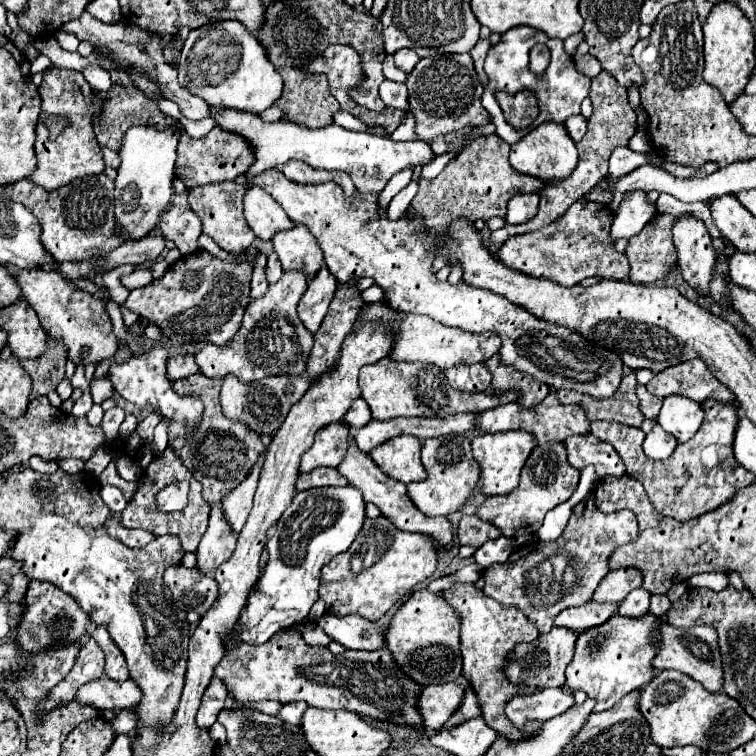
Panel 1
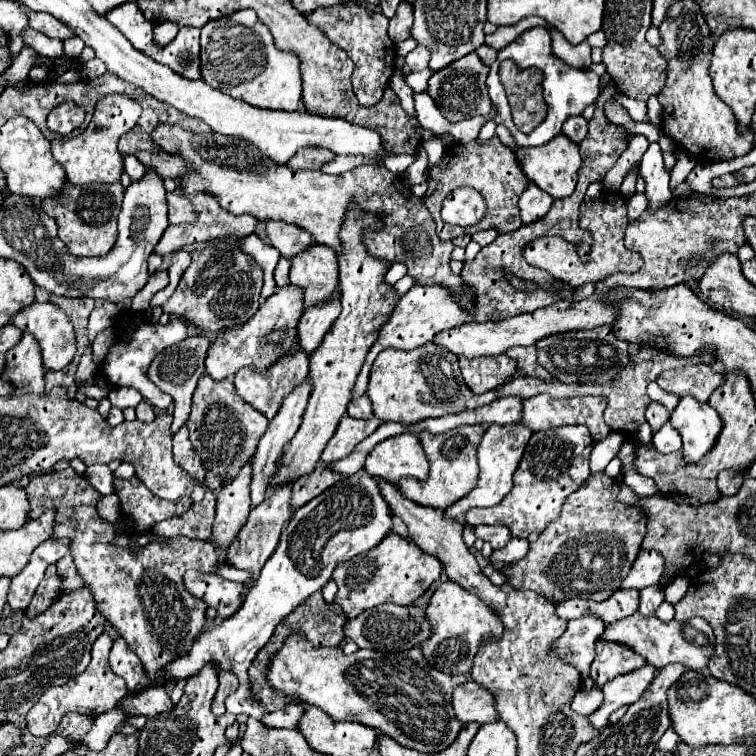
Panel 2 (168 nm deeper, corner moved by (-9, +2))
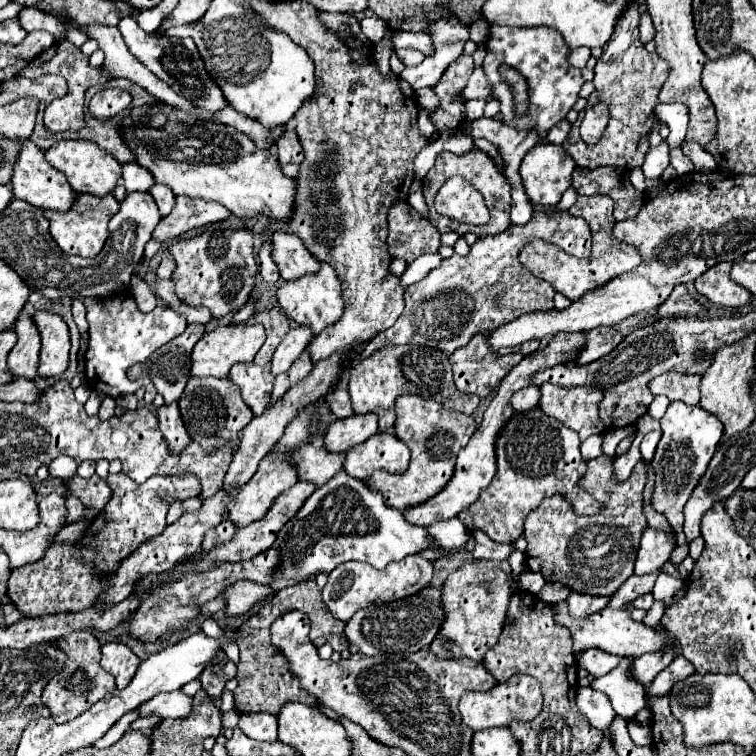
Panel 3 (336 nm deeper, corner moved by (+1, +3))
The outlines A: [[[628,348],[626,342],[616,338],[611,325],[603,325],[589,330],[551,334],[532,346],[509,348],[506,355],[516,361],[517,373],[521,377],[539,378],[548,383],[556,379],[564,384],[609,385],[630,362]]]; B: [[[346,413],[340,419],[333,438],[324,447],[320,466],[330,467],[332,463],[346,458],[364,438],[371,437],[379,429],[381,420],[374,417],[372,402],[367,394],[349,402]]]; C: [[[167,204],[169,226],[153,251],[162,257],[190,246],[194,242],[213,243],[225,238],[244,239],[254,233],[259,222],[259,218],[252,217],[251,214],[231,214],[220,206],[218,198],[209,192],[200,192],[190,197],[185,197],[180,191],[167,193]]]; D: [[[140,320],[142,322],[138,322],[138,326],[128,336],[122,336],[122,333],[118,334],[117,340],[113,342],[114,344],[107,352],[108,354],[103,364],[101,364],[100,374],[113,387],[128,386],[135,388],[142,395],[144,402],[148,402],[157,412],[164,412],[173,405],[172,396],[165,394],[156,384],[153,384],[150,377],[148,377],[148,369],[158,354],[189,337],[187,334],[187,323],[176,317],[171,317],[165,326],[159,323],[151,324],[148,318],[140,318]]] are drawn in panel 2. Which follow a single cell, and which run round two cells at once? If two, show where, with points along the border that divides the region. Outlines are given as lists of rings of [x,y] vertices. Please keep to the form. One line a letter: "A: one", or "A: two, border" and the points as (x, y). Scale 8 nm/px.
A: two, border (535, 345), (536, 360), (555, 378)
B: two, border (347, 412), (350, 416), (356, 418), (373, 417)
C: two, border (190, 197), (191, 204), (196, 213), (195, 220), (186, 224), (169, 225)
D: one

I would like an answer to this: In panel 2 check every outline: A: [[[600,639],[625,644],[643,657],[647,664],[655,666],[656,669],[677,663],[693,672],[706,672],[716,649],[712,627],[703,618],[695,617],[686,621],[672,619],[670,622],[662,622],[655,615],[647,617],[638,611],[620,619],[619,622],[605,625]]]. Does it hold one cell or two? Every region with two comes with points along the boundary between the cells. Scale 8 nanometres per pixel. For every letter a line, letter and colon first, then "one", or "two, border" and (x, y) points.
A: one

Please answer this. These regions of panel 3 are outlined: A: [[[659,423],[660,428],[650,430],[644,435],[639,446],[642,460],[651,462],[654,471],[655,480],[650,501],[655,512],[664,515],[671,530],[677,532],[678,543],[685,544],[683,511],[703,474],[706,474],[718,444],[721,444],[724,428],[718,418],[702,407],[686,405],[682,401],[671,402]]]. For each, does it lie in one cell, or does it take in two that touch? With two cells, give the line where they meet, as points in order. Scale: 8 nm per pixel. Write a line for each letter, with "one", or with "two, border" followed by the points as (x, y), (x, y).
A: two, border (660, 428), (660, 439), (657, 442), (651, 461)

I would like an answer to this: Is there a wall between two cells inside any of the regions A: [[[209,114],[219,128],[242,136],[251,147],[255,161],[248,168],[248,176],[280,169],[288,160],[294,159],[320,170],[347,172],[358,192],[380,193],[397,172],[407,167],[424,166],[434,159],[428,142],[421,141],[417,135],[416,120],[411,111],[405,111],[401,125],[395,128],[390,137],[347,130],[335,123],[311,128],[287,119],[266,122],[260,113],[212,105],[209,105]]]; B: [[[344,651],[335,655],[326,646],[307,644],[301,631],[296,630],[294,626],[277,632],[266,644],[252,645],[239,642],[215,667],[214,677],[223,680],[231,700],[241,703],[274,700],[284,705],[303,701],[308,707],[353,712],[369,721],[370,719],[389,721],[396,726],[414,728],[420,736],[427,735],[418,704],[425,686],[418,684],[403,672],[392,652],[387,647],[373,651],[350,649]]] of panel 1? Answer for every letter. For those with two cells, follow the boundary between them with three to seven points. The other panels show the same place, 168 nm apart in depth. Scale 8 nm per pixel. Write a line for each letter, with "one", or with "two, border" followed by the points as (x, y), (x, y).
A: two, border (390, 136), (396, 140), (419, 140)
B: one

